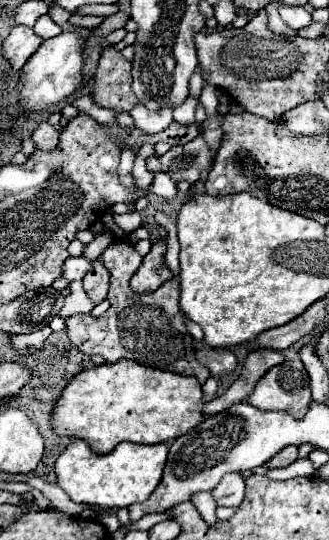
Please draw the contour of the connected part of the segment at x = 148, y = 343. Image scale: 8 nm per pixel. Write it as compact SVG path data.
M115 239L99 257L109 271L109 311L93 319L91 315L73 315L67 319L67 335L71 343L85 355L101 355L105 361L115 363L119 359L131 359L145 367L173 371L181 375L193 375L199 383L205 383L209 371L197 361L193 337L185 327L185 315L179 309L179 281L169 279L153 293L135 293L129 287L129 279L139 269L143 255L137 253L129 239Z

